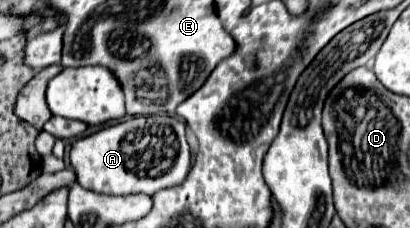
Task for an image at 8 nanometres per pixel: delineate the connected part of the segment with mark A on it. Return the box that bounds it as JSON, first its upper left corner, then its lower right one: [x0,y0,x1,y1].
[71,115,191,195]

